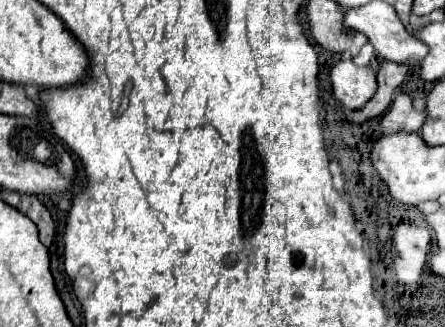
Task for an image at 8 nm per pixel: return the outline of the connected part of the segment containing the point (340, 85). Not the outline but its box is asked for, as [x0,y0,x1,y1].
[329,60,377,110]

